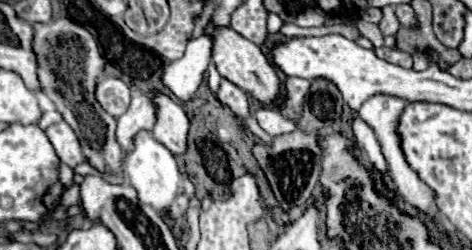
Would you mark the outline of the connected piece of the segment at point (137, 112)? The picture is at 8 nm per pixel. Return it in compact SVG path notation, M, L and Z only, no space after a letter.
M134 95L128 111L118 117L116 141L124 155L132 151L134 135L140 131L152 131L156 121L156 107L148 103L148 95Z

